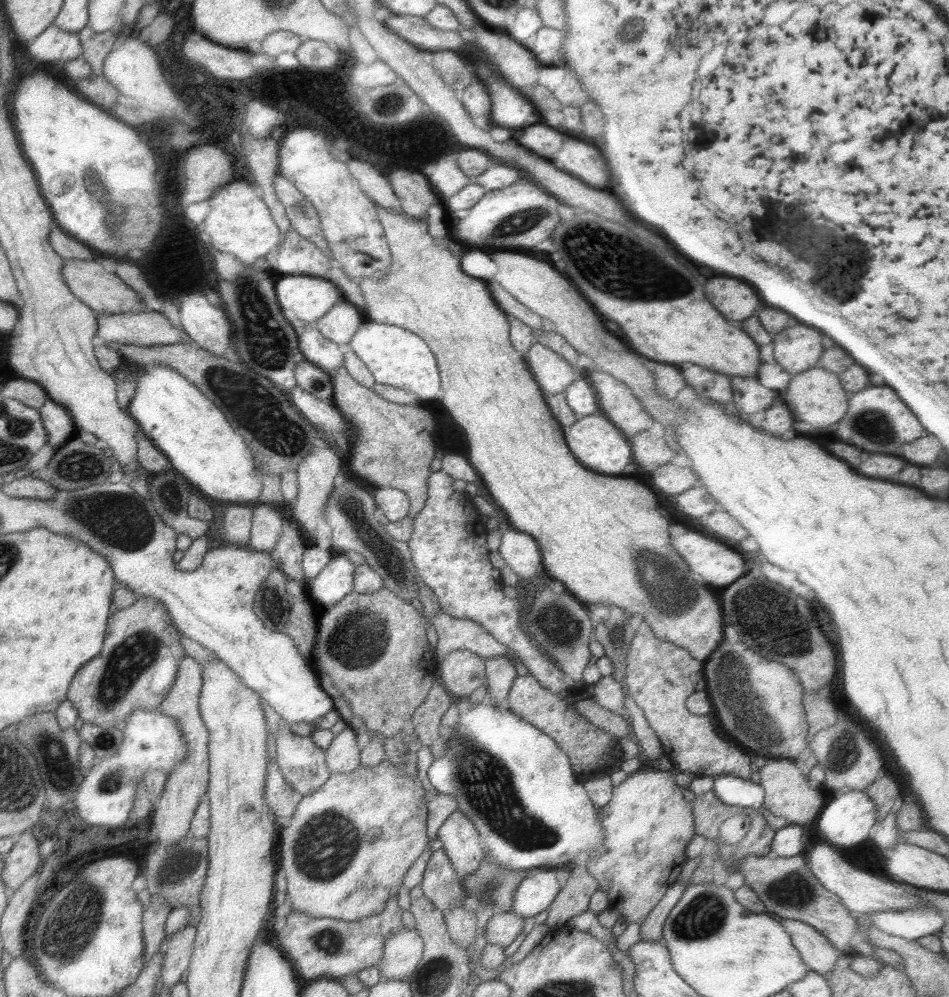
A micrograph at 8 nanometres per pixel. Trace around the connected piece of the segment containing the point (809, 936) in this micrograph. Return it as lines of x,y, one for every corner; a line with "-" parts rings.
781,920
781,924
807,968
825,978
835,968
835,962
841,958
841,950
837,950
823,934
815,932
815,928
803,922

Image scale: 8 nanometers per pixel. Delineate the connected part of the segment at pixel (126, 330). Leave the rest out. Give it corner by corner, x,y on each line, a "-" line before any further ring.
97,314
97,342
101,344
171,346
177,344
183,336
185,332
171,326
163,314

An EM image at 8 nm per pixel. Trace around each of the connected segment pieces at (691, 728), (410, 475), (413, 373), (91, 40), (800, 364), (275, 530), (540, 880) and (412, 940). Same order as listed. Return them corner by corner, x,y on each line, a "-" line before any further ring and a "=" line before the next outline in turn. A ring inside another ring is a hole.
637,620
635,638
631,640
627,652
627,686
635,704
643,710
645,720
655,730
665,750
665,756
671,760
673,768
693,776
737,776
741,780
751,780
751,762
753,756
747,756
747,750
739,750
737,744
725,742
715,734
715,728
707,716
695,716
685,708
685,700
695,692
697,680
703,680
703,662
693,660
685,648
679,648
671,642
659,640
647,622
=
339,368
335,372
329,374
329,378
333,380
333,396
331,402
333,406
339,410
339,414
343,414
343,418
349,422
349,426
353,428
355,438
351,442
343,442
345,450
347,450
347,464
349,470
353,472
355,478
359,478
363,484
367,484
371,490
375,488
395,488
395,490
403,490
409,498
409,512
407,518
415,518
419,514
419,510
425,504
427,498
427,476
429,472
429,464
433,460
435,454
435,444
433,444
433,432
435,432
435,418
431,412
419,408
419,406
411,406
411,404
395,404
395,402
387,402
383,400
377,392
361,386
359,382
355,382
353,378
349,378
349,374
345,372
345,368
=
367,320
365,324
359,326
359,330
353,334
353,338
347,346
365,364
369,374
373,374
377,384
399,386
407,392
417,394
419,398
423,398
423,402
441,398
435,358
429,352
427,344
423,344
423,340
419,336
415,336
415,334
411,334
399,326
373,324
=
81,28
77,32
79,36
79,42
81,42
81,48
83,48
83,56
87,60
87,64
91,66
93,74
95,76
101,76
103,74
103,60
105,56
113,50
113,42
115,42
115,34
113,32
93,32
91,28
=
791,326
773,338
773,356
783,372
789,376
815,368
817,360
825,352
821,346
821,332
807,326
=
257,504
253,508
253,526
249,548
257,552
271,552
283,532
283,522
287,514
271,504
=
529,870
523,878
521,886
515,892
513,900
513,914
521,918
535,918
541,912
547,912
555,896
563,886
561,874
557,870
=
401,930
387,938
383,958
377,964
381,980
407,980
423,958
423,940
417,930

